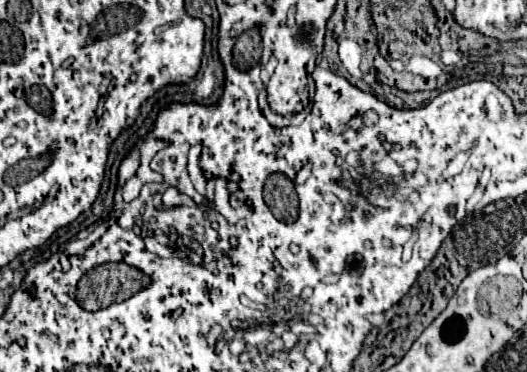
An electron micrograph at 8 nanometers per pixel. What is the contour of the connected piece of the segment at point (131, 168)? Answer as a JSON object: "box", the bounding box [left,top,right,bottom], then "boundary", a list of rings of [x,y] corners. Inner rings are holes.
{"box":[115,149,139,193],"boundary":[[[133,149],[129,152],[129,155],[123,159],[118,170],[118,184],[115,193],[121,193],[120,189],[139,169],[138,152],[133,152]],[[134,157],[137,158],[134,161]]]}

